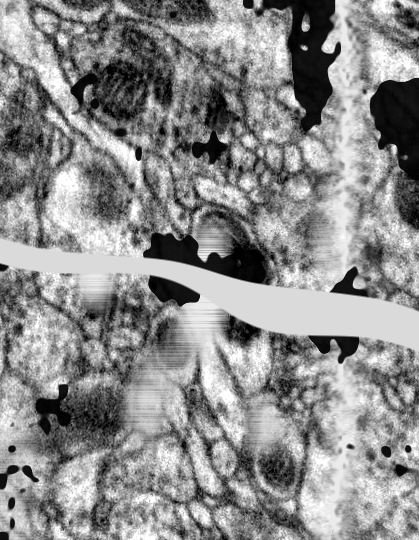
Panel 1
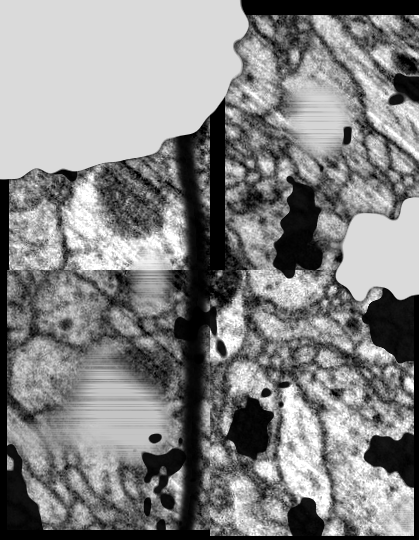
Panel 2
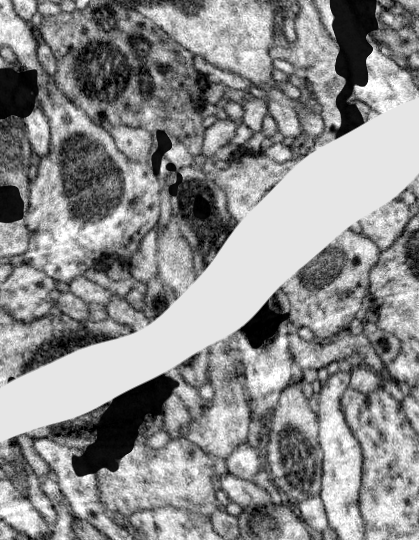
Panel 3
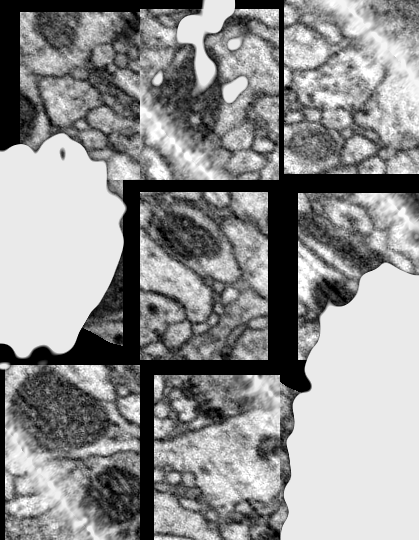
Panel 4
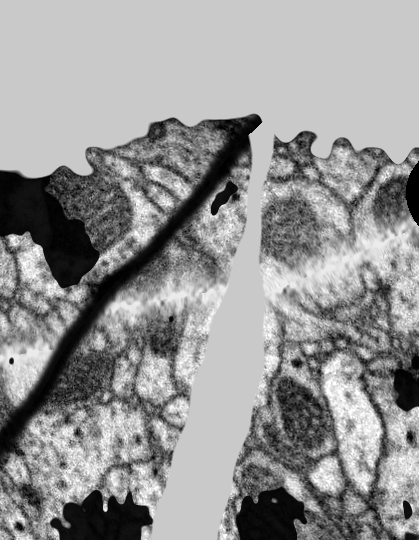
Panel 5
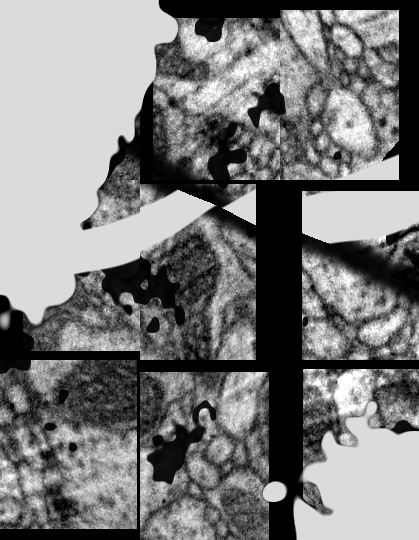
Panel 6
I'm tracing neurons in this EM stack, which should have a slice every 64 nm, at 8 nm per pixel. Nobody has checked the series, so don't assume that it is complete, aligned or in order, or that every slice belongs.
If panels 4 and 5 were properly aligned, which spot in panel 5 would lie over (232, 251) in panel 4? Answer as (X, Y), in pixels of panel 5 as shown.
(277, 373)

